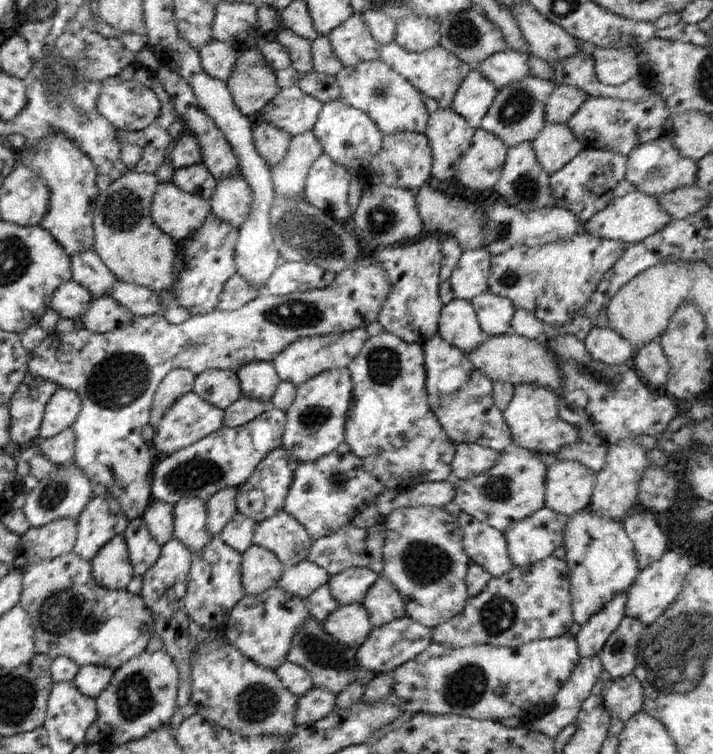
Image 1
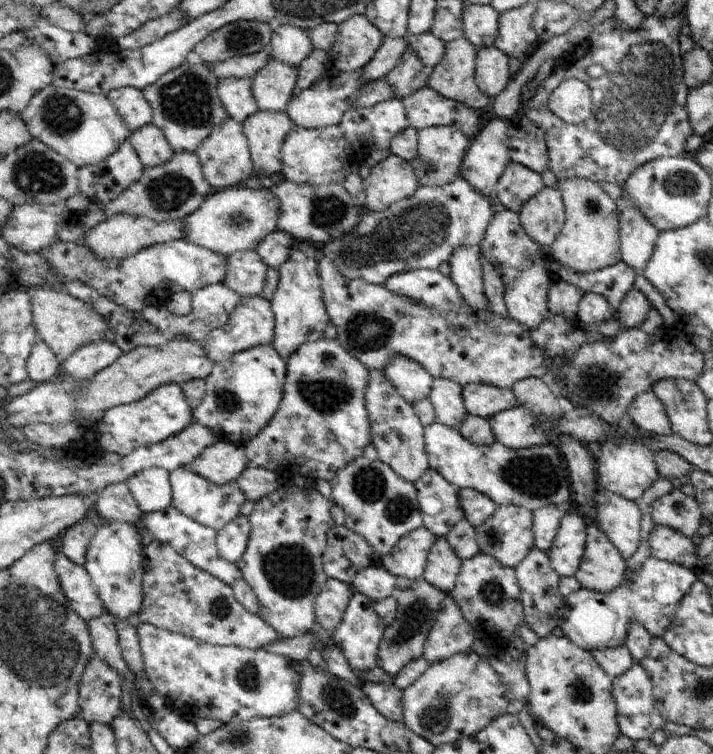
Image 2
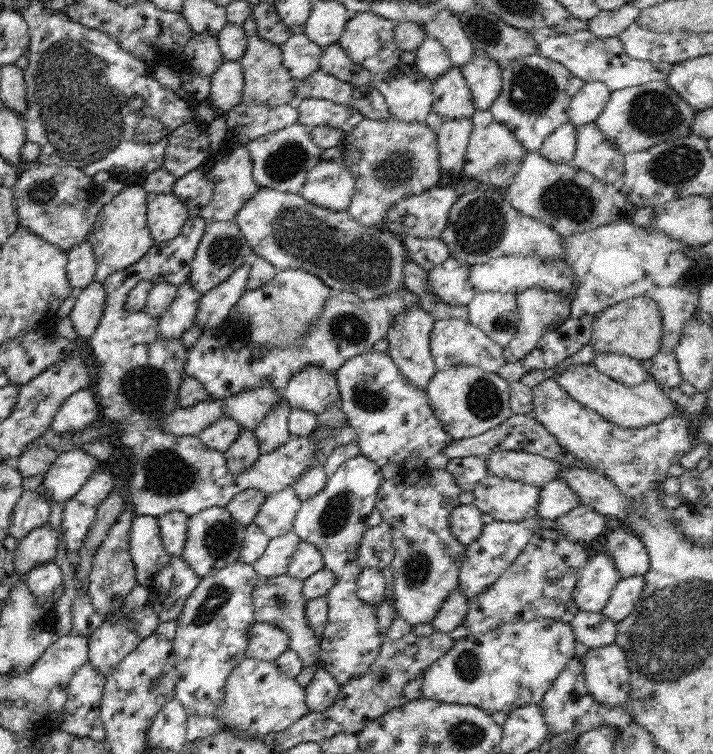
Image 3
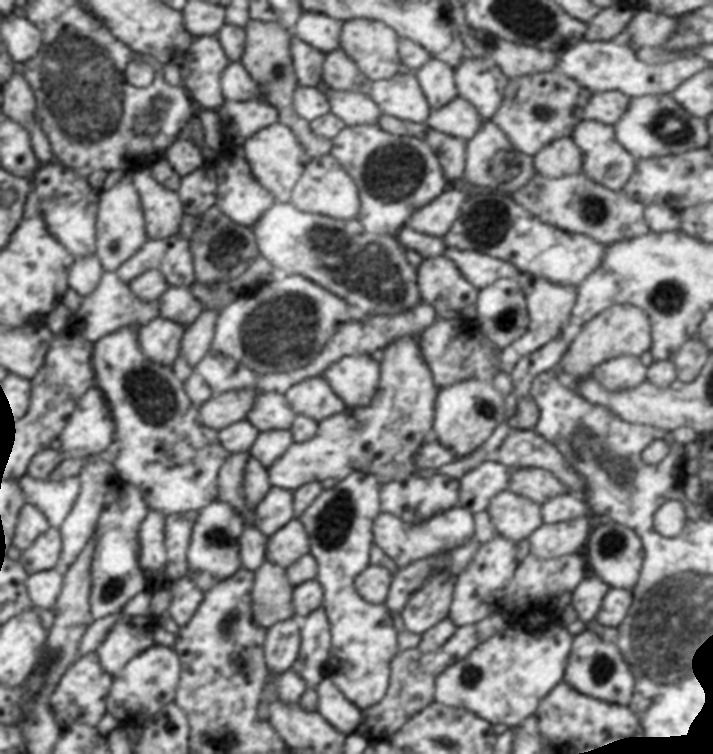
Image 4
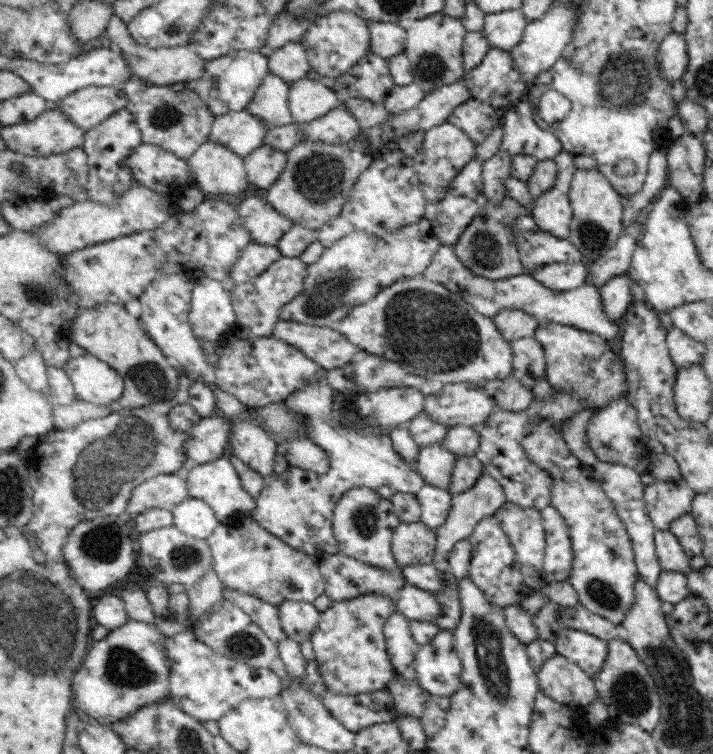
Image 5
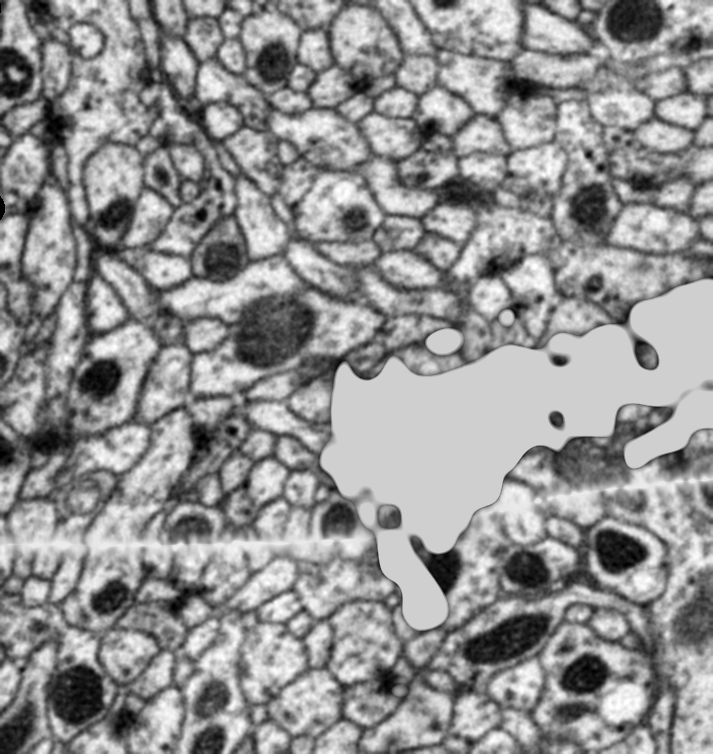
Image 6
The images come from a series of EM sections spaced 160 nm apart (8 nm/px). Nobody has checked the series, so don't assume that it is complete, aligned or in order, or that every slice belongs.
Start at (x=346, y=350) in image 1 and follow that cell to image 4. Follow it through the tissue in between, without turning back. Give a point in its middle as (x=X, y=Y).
(x=314, y=399)

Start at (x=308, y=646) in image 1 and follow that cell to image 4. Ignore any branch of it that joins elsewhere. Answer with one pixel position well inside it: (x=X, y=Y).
(x=272, y=599)

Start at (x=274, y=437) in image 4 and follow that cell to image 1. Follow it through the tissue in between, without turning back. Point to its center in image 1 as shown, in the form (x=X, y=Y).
(x=259, y=382)

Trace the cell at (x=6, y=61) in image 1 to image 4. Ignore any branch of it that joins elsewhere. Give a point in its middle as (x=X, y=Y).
(x=19, y=103)

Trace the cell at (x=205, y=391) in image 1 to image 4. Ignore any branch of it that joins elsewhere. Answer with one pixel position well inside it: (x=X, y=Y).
(x=272, y=413)

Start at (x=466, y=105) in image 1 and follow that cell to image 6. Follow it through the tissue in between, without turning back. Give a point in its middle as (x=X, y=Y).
(x=485, y=83)

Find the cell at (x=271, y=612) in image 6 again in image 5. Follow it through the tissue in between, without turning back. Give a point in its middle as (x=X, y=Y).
(x=414, y=605)

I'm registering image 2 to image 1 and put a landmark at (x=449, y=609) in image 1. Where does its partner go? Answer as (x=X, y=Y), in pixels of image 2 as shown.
(x=270, y=612)

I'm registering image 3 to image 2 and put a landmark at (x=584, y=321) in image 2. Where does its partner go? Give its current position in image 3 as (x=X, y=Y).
(x=130, y=321)

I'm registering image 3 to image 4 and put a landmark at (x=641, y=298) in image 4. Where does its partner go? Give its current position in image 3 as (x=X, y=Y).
(x=635, y=295)

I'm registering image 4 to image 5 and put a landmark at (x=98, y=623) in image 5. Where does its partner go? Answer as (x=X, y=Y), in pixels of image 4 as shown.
(x=614, y=623)

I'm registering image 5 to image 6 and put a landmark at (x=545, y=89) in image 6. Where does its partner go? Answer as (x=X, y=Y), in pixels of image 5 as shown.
(x=152, y=93)

